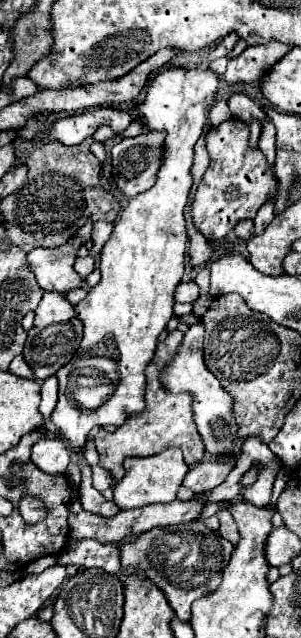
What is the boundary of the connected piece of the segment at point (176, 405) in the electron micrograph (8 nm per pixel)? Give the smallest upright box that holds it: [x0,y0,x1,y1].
[95,330,205,482]

